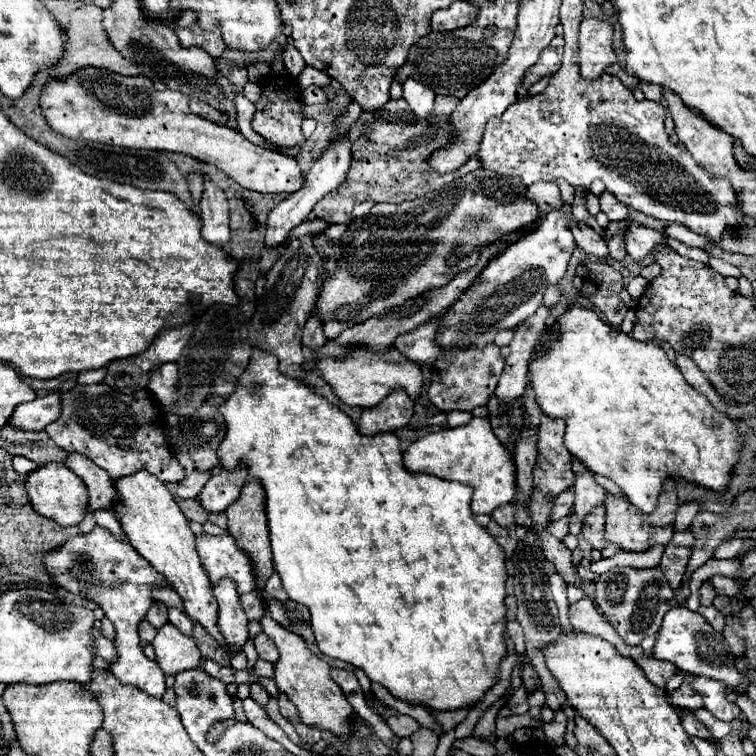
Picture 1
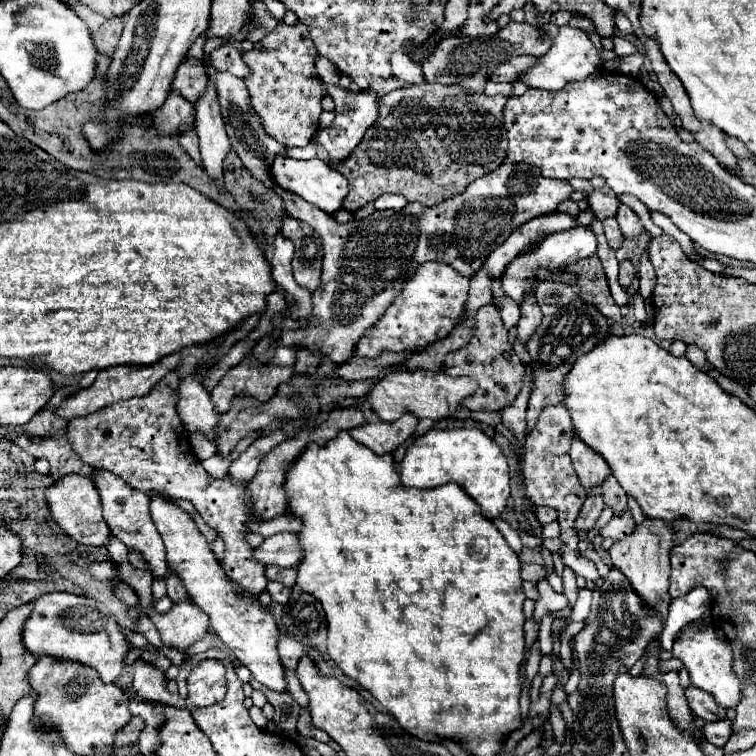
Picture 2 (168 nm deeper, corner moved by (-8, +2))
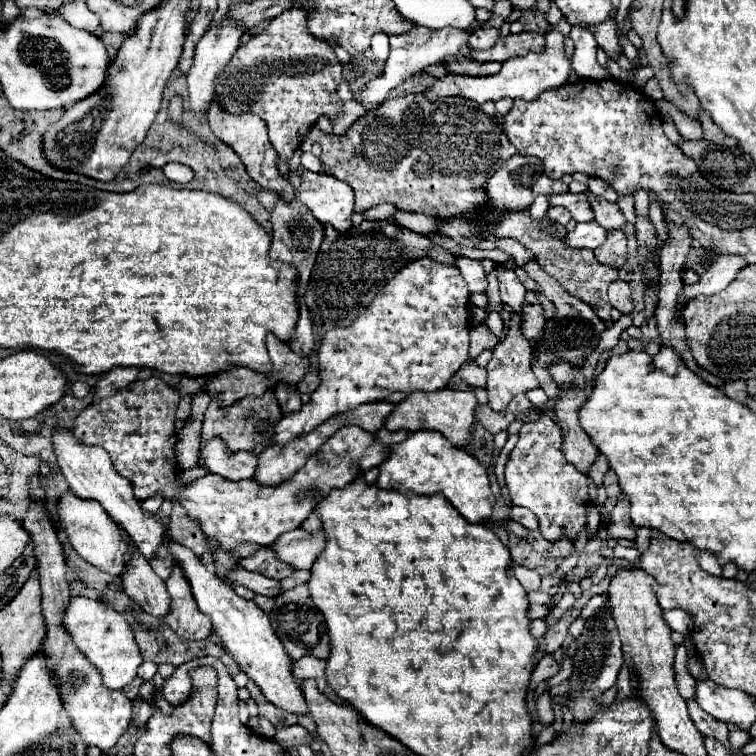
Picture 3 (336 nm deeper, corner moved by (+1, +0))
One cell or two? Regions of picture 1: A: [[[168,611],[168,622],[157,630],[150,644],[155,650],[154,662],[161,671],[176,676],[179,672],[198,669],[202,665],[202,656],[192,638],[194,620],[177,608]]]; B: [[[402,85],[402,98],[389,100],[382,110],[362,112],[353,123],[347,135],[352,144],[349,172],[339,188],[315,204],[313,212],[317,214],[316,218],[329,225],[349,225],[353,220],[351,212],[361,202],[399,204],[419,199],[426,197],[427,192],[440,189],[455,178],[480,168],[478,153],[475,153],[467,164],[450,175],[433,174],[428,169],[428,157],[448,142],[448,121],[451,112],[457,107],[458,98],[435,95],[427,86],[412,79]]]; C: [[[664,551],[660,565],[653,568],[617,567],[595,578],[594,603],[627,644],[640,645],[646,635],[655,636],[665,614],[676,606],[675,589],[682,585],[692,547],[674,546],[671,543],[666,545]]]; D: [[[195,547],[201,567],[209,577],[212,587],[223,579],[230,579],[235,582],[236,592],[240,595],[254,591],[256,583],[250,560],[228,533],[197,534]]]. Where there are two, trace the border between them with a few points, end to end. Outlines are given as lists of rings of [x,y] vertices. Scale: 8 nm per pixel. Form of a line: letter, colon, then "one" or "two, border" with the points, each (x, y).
A: two, border (168, 622), (170, 621), (185, 635), (191, 637)
B: two, border (436, 95), (433, 108), (424, 119), (417, 117), (408, 108), (403, 97)
C: two, border (659, 566), (662, 568), (663, 577), (674, 589)
D: one

